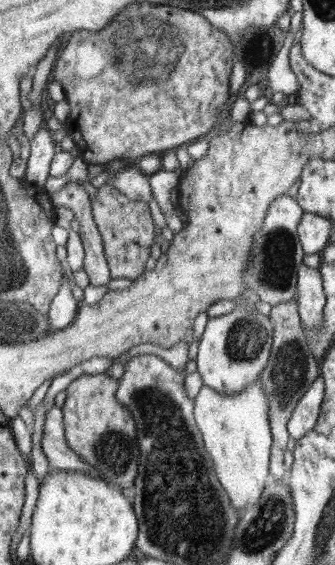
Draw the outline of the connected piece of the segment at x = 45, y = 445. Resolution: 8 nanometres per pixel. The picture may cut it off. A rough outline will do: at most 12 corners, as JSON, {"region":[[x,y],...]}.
{"region":[[63,409],[46,416],[42,451],[56,469],[95,475],[93,468],[68,446]]}

